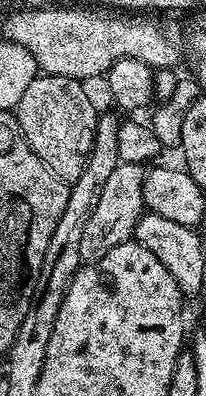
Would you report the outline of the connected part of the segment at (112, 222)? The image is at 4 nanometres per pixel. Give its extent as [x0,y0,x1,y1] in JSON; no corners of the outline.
[80,163,146,264]

